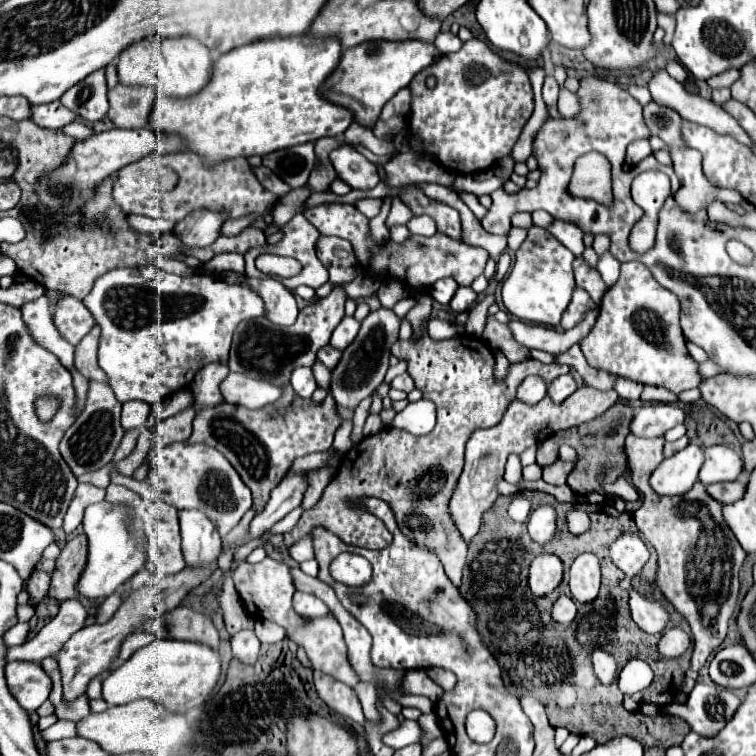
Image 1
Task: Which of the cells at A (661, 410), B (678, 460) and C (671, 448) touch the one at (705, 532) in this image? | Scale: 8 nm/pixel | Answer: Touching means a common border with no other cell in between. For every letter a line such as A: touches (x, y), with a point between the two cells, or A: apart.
A: touches (645, 437)
B: touches (659, 493)
C: touches (662, 449)

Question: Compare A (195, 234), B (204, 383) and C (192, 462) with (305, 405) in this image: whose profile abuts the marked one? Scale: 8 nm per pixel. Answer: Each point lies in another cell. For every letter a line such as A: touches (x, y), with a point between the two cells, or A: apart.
A: apart
B: touches (210, 406)
C: touches (230, 463)

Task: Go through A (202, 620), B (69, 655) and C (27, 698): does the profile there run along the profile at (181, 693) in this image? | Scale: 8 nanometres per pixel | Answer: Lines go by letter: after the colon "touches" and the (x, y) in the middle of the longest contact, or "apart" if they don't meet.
A: touches (192, 641)
B: touches (109, 671)
C: apart

